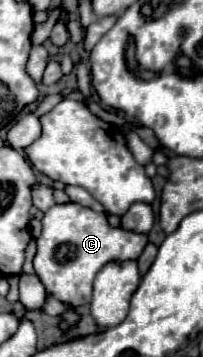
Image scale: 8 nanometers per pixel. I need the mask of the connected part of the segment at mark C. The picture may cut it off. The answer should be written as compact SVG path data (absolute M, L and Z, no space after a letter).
M62 203L50 207L42 217L42 233L36 239L34 271L42 281L46 295L60 299L70 307L88 305L92 299L92 281L108 261L138 259L148 243L148 235L112 227L104 213L96 213L80 203Z

